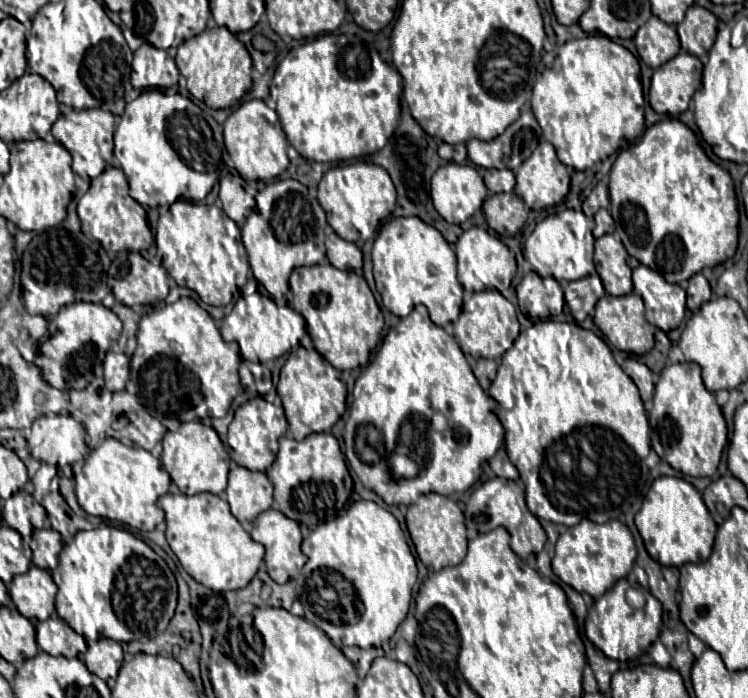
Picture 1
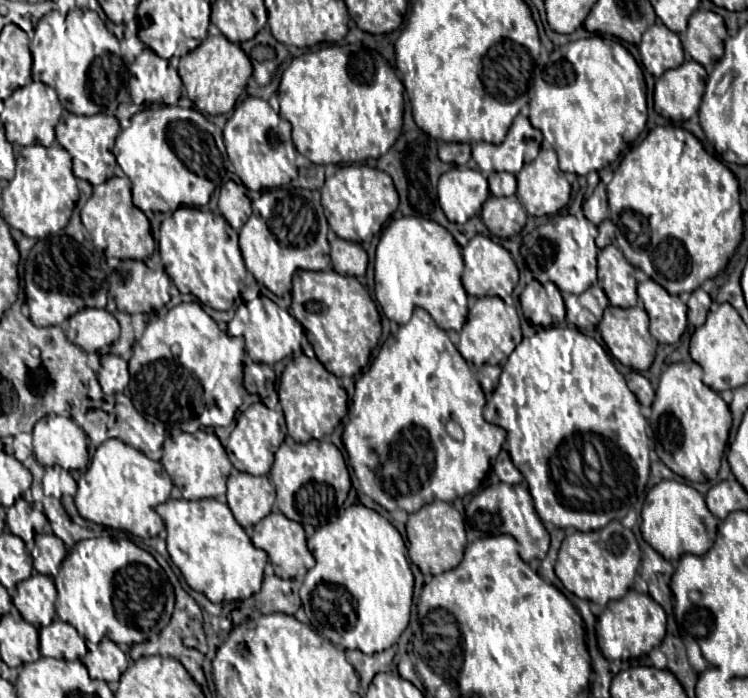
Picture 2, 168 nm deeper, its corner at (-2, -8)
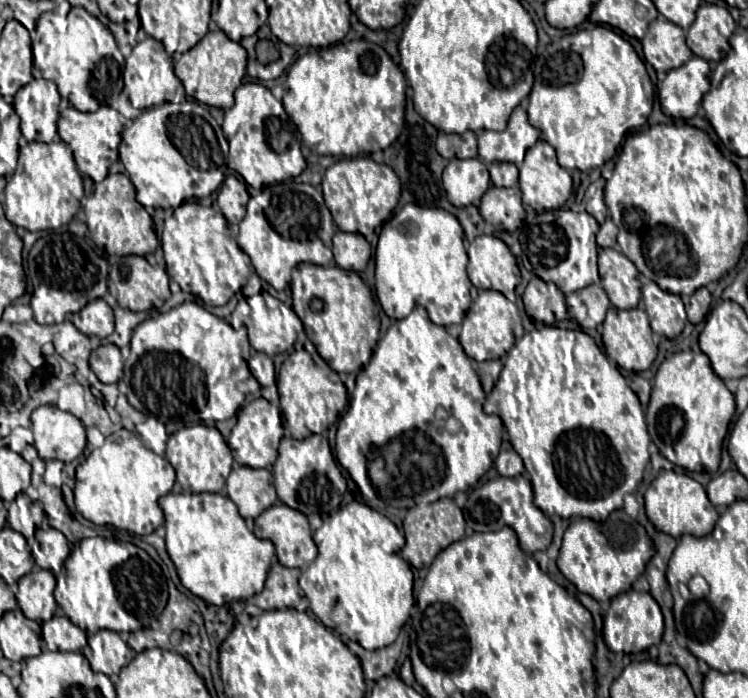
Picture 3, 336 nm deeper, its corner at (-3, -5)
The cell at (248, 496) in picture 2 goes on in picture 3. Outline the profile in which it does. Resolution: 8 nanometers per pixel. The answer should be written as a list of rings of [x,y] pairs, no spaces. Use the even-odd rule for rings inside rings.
[[[236,462],[227,478],[227,494],[243,518],[257,518],[278,499],[269,470],[255,470]]]

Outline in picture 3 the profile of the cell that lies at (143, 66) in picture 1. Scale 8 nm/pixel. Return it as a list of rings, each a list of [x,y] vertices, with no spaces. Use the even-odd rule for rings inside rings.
[[[145,38],[133,48],[133,52],[125,64],[123,80],[125,80],[123,92],[127,94],[127,98],[131,100],[131,104],[135,108],[151,108],[151,106],[157,106],[163,102],[171,102],[177,88],[181,86],[179,78],[173,74],[173,60],[165,52],[163,44],[153,38]]]

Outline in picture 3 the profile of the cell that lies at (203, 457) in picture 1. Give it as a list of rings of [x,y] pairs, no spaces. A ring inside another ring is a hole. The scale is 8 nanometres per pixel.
[[[205,424],[183,427],[171,434],[167,442],[165,458],[175,468],[175,472],[179,466],[177,480],[187,492],[221,492],[233,464],[231,450],[223,440],[223,436],[219,434],[219,430],[209,428]]]

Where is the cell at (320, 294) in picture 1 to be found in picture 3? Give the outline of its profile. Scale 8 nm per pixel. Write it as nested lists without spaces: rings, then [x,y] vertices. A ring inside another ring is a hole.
[[[299,264],[291,280],[293,310],[307,328],[313,330],[313,344],[321,358],[335,372],[357,372],[371,358],[373,346],[379,338],[379,314],[371,290],[363,280],[349,270],[337,266]],[[295,278],[301,278],[301,288],[295,288]]]

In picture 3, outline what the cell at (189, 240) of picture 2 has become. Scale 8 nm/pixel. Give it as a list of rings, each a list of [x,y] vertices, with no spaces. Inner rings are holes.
[[[190,200],[173,210],[173,219],[165,220],[160,239],[169,278],[173,278],[183,292],[201,298],[207,306],[227,304],[233,294],[243,288],[243,280],[251,275],[252,266],[249,256],[237,248],[236,236],[230,232],[225,216]]]

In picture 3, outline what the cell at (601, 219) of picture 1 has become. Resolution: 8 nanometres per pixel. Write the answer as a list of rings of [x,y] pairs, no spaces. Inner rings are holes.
[[[607,218],[605,222],[600,225],[600,230],[596,236],[597,244],[602,247],[615,247],[617,245],[618,228],[611,218]]]

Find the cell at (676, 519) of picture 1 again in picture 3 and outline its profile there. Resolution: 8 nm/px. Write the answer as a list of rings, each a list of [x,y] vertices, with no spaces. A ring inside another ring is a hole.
[[[663,470],[653,484],[645,492],[645,512],[649,522],[659,530],[673,538],[691,534],[691,536],[707,536],[711,534],[711,528],[715,528],[715,520],[719,518],[719,512],[709,502],[705,488],[695,482],[687,474],[675,474],[673,470]]]

